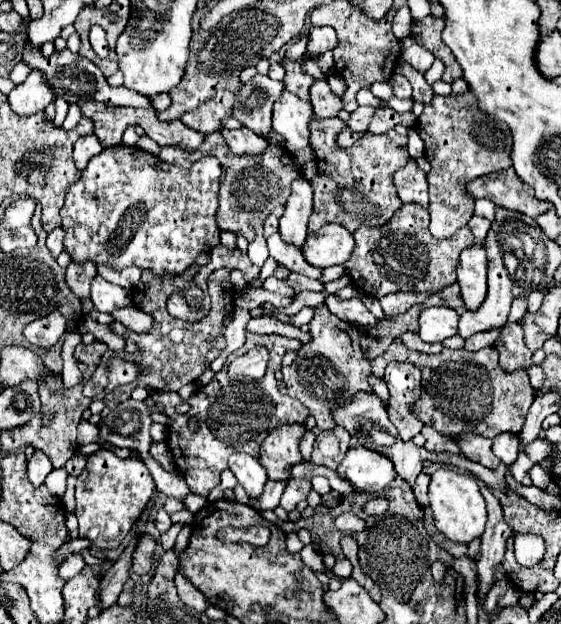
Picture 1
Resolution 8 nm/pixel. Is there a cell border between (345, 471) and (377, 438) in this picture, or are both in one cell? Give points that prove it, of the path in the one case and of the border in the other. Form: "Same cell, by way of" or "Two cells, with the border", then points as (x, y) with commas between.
Two cells, with the border (355, 442), (391, 459), (398, 478)

